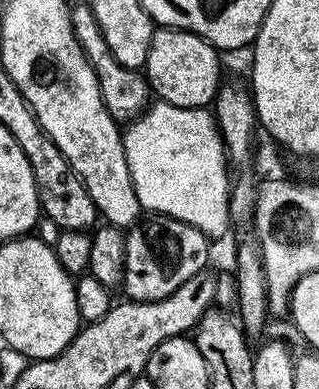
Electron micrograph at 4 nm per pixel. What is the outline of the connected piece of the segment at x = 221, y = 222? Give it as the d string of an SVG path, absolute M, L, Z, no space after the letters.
M159 100L148 105L147 109L122 131L122 136L129 172L133 176L133 188L144 211L152 210L155 213L152 215L176 218L208 236L223 234L229 230L229 196L233 178L229 173L227 151L223 149L223 138L219 135L219 126L215 123L215 115L210 109L190 110Z

